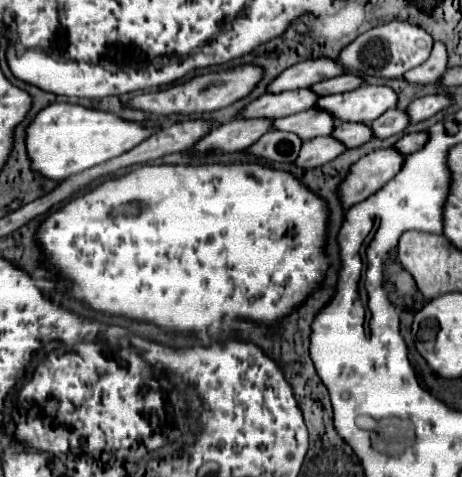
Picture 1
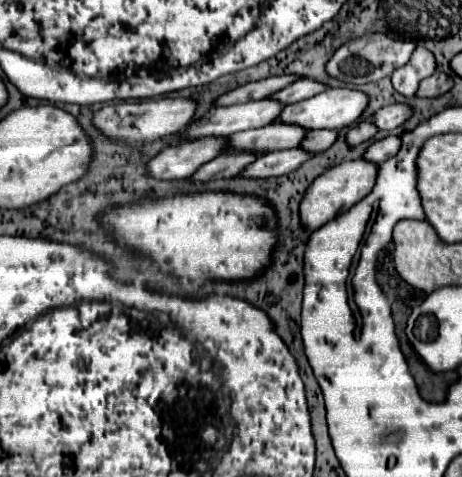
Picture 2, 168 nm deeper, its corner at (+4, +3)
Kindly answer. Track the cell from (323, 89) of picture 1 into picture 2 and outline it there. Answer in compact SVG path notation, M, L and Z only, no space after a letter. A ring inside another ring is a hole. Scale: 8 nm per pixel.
M298 79L296 83L292 83L292 85L284 87L282 91L274 93L272 97L278 99L278 101L282 101L284 105L290 105L290 103L298 103L302 99L308 99L312 95L318 95L324 89L328 89L328 85L324 85L320 81L304 81L304 79Z

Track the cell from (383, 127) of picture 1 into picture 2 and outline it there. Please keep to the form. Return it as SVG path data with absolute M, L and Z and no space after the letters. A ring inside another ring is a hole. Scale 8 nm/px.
M366 119L366 121L360 121L358 125L354 125L354 127L348 129L346 141L348 141L350 145L358 145L358 143L364 143L364 141L372 139L378 131L380 131L380 129L376 129L376 125L372 125L372 121Z

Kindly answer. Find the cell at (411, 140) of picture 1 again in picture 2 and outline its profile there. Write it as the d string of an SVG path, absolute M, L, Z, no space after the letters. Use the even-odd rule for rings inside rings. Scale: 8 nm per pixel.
M390 135L390 137L384 137L380 141L374 141L368 147L368 151L364 153L364 159L372 161L372 163L382 163L382 161L394 157L398 151L400 151L400 137Z

